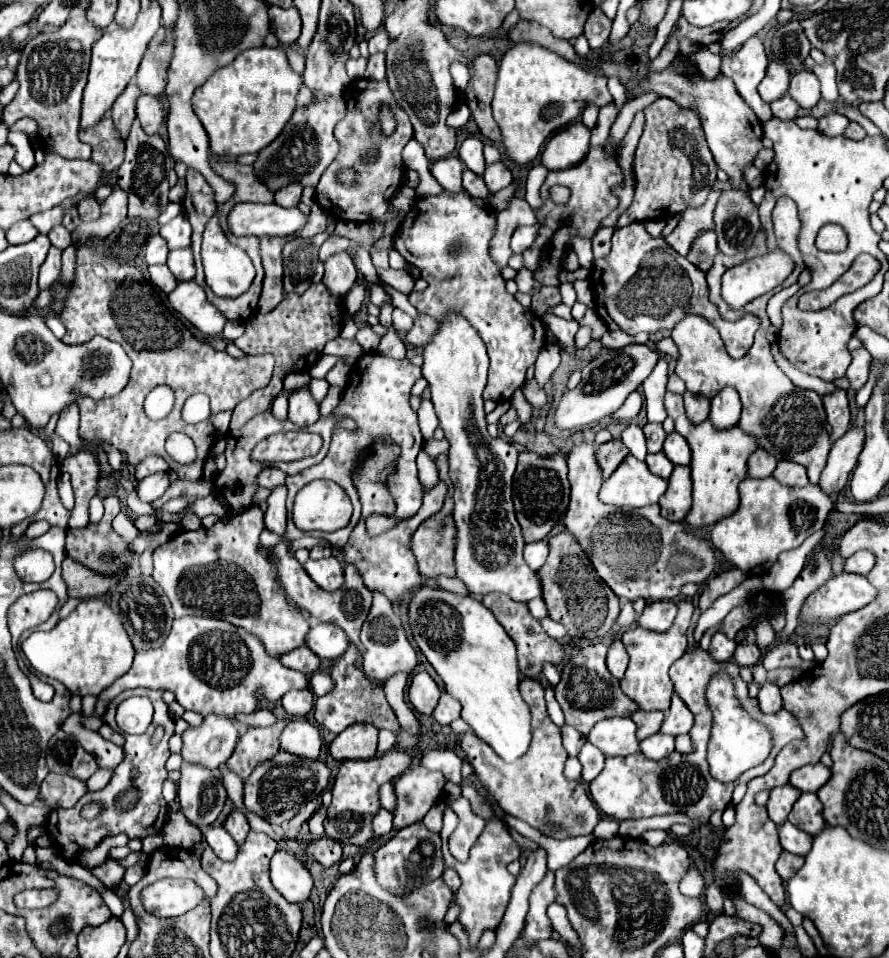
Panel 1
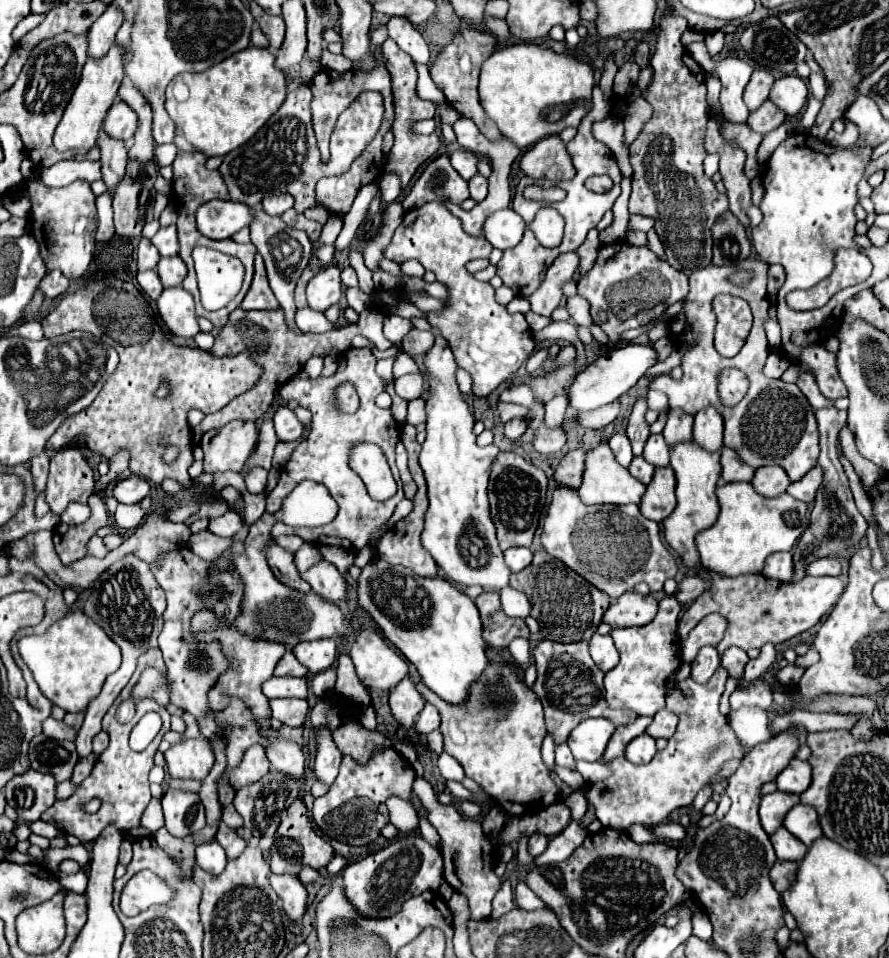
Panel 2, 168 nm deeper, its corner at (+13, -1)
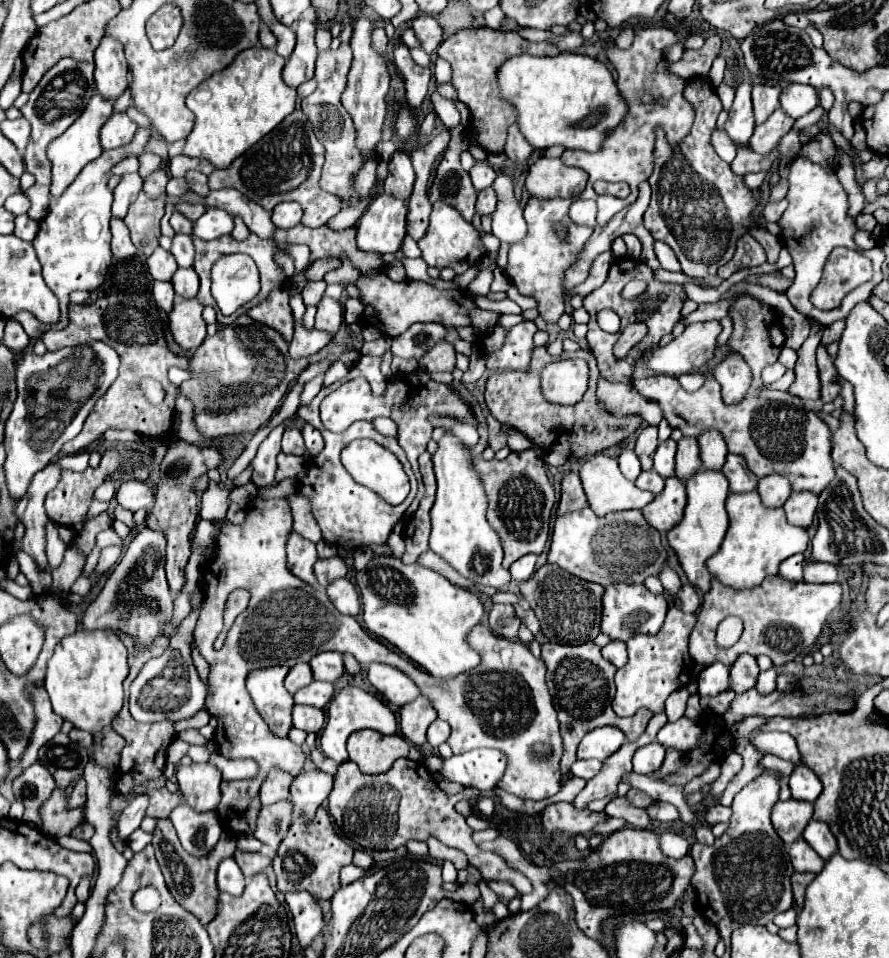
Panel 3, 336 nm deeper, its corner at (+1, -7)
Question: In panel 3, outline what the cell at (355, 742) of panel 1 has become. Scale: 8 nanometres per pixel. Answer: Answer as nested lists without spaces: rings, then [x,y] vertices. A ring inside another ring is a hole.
[[[362,729],[350,735],[348,755],[362,773],[384,773],[400,757],[420,759],[420,751],[400,735],[384,735],[374,729]]]

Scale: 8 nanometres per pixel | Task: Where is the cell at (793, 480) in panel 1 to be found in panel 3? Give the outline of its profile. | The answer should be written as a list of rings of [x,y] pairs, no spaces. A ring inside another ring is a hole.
[[[768,475],[758,481],[758,493],[766,507],[782,507],[792,493],[792,485],[782,475]]]

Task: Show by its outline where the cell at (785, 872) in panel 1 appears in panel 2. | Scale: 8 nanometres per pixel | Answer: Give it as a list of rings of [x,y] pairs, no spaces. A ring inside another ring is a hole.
[[[776,861],[774,867],[770,869],[770,879],[776,891],[784,893],[788,889],[788,885],[794,881],[798,871],[798,863],[794,861]]]

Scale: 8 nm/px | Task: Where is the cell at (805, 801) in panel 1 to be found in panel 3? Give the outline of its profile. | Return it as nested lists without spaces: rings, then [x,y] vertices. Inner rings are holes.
[[[810,821],[808,825],[806,825],[806,829],[804,829],[804,835],[802,835],[804,839],[806,839],[806,843],[826,861],[826,859],[830,859],[830,855],[834,855],[838,849],[836,849],[836,837],[832,835],[832,831],[830,831],[830,827],[826,825],[826,823],[822,823],[822,821]]]

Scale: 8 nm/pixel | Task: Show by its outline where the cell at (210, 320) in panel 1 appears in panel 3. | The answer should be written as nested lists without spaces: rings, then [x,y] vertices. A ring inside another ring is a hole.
[[[176,297],[170,313],[170,331],[182,349],[196,349],[206,339],[206,323],[202,319],[202,303],[198,299]]]

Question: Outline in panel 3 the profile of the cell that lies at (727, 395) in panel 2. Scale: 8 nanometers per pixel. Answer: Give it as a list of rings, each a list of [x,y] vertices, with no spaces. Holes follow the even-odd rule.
[[[732,355],[714,369],[714,377],[722,385],[724,403],[740,403],[750,389],[752,374],[740,355]]]

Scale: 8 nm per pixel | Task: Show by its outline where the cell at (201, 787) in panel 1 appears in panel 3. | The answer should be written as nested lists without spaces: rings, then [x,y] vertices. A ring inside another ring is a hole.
[[[178,805],[168,817],[178,833],[182,847],[196,857],[208,855],[208,851],[220,839],[220,821],[216,811],[194,811],[190,805]]]

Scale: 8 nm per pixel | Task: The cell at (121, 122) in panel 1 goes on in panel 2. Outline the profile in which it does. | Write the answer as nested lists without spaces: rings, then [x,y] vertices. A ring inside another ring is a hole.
[[[100,133],[98,147],[102,151],[102,181],[108,187],[108,193],[114,193],[114,185],[122,181],[122,173],[126,173],[126,163],[128,163],[128,149],[122,141],[108,137],[106,133]]]

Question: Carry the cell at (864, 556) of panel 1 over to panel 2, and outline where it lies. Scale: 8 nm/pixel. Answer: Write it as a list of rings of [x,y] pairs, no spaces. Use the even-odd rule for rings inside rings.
[[[826,557],[826,559],[818,559],[814,563],[810,563],[806,567],[806,575],[814,575],[814,577],[822,577],[822,575],[840,575],[842,565],[838,559]]]

